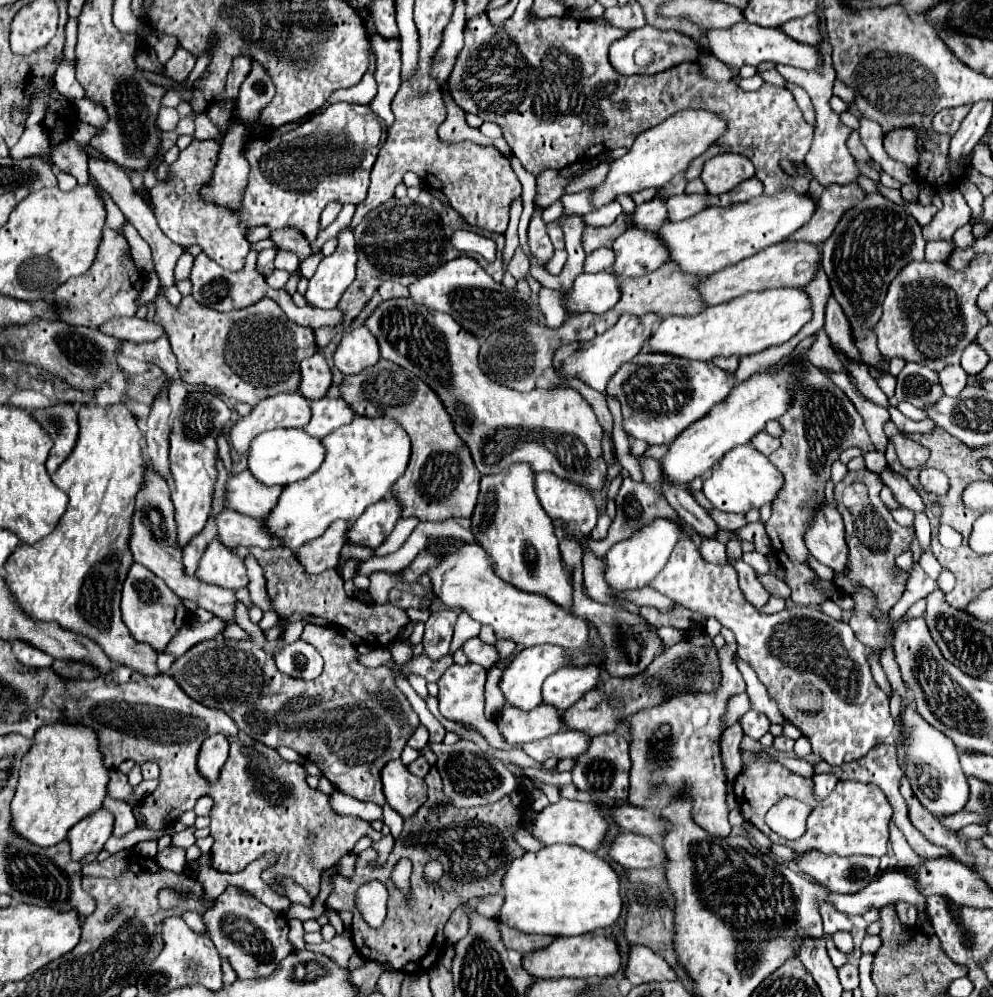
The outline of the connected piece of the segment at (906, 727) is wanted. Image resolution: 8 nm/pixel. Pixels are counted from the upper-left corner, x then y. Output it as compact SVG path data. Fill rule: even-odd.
M913 704L903 706L901 710L901 732L905 740L897 750L897 758L899 764L905 766L903 772L909 778L917 800L935 816L955 814L963 810L969 798L969 784L967 784L967 776L959 766L957 746L943 732L937 732L937 728L929 726L929 722L919 716Z

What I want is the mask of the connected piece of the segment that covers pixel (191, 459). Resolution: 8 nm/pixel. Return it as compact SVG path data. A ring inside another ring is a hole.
M193 388L187 394L173 418L169 462L175 488L171 490L171 500L175 504L175 522L181 546L185 546L191 536L199 534L209 518L213 488L217 482L217 436L223 434L223 426L229 422L229 418L231 410L227 404L217 394L201 388Z

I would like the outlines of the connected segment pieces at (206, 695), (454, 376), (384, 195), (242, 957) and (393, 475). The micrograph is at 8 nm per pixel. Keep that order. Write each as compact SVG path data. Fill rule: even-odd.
M306 624L299 640L314 646L325 660L325 668L321 676L317 676L311 682L281 676L273 660L269 662L267 652L259 648L255 642L229 640L229 638L199 642L197 646L193 646L189 652L185 652L173 662L169 674L193 700L209 708L225 710L237 722L237 726L243 732L247 732L251 738L271 748L279 748L279 746L293 748L301 756L315 762L321 768L323 776L329 782L333 782L337 790L357 800L367 800L367 802L375 802L383 806L385 796L383 796L383 784L381 784L381 768L389 760L395 760L401 756L407 740L419 726L419 716L411 708L405 694L395 686L395 672L399 672L401 676L417 674L417 676L423 676L427 682L439 682L443 672L453 664L453 658L445 656L441 660L429 660L427 656L421 656L417 660L405 662L397 670L391 670L387 666L367 668L359 664L357 660L359 652L337 628Z
M411 298L381 302L379 308L365 320L365 326L377 338L381 358L395 362L401 368L407 368L437 392L437 396L441 398L441 402L453 418L457 434L469 446L475 466L481 474L497 474L513 462L529 462L535 472L549 470L559 478L585 484L593 490L599 490L603 486L607 472L607 462L601 454L603 428L591 404L577 390L533 388L531 392L517 392L489 380L489 376L485 376L477 362L479 340L473 334L465 332L451 316L433 312L423 304L413 302Z
M421 46L417 76L413 76L409 82L403 82L395 96L395 124L389 128L387 140L379 150L379 156L371 170L369 194L365 202L357 206L351 222L353 228L365 218L367 212L387 202L405 172L411 170L423 180L423 184L441 190L447 196L449 204L467 220L469 226L489 232L507 230L509 204L513 198L521 196L519 178L511 168L509 158L503 156L495 146L481 146L471 140L451 144L439 138L437 128L445 120L445 106L441 86L429 76L429 66L435 50L437 46Z
M235 886L225 888L225 892L215 900L215 906L203 914L203 920L217 952L231 962L241 980L269 976L269 972L273 972L273 968L277 968L277 964L293 950L287 940L289 926L285 916L273 912L257 898L239 894Z
M359 416L351 424L325 436L321 442L327 450L321 468L305 480L287 484L277 506L265 520L269 532L279 536L283 546L293 552L301 544L321 536L335 520L355 522L367 506L389 496L397 478L403 476L411 454L407 432L387 416Z

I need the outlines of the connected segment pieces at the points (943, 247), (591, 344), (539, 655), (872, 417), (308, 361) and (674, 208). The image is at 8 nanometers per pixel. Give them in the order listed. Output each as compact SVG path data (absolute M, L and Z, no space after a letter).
M927 242L925 246L925 260L927 262L945 262L945 258L951 254L953 244L951 242Z
M649 312L649 316L631 316L631 318L629 318L629 314L623 314L613 328L609 328L601 336L585 342L583 348L575 350L569 358L565 358L563 372L567 376L577 376L579 380L589 384L597 392L605 392L607 380L619 370L621 364L629 362L635 354L639 354L643 350L645 340L649 340L649 336L653 334L653 330L659 322L661 322L661 316L653 316L653 312Z
M543 644L543 646L533 646L533 648L525 648L515 660L513 664L505 670L503 680L501 680L501 690L505 696L505 702L509 706L521 708L521 710L533 710L535 706L539 706L541 700L541 686L543 680L557 672L557 668L563 668L569 662L569 652L561 646L551 646L551 644Z
M835 374L831 380L847 394L847 398L851 400L860 416L863 416L865 428L867 428L875 448L879 452L885 452L887 438L883 436L883 426L885 426L885 422L891 420L888 410L862 396L856 388L851 386L851 382L849 382L849 378L845 374Z
M315 352L311 358L305 358L301 362L301 388L299 392L307 400L319 400L327 394L331 386L333 374L327 366L327 360L321 356L321 352Z
M677 194L677 196L671 196L667 200L667 208L669 208L667 220L673 220L673 222L687 220L689 216L695 216L697 212L705 210L707 202L709 202L709 194Z

